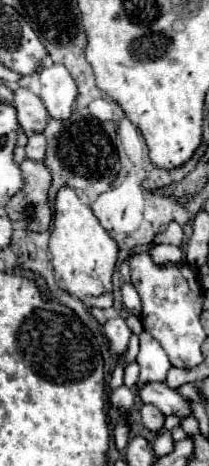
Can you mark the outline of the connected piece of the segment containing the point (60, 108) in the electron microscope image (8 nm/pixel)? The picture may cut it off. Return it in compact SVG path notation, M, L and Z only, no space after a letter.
M53 64L41 70L41 100L55 120L69 120L77 98L77 84L65 66Z

